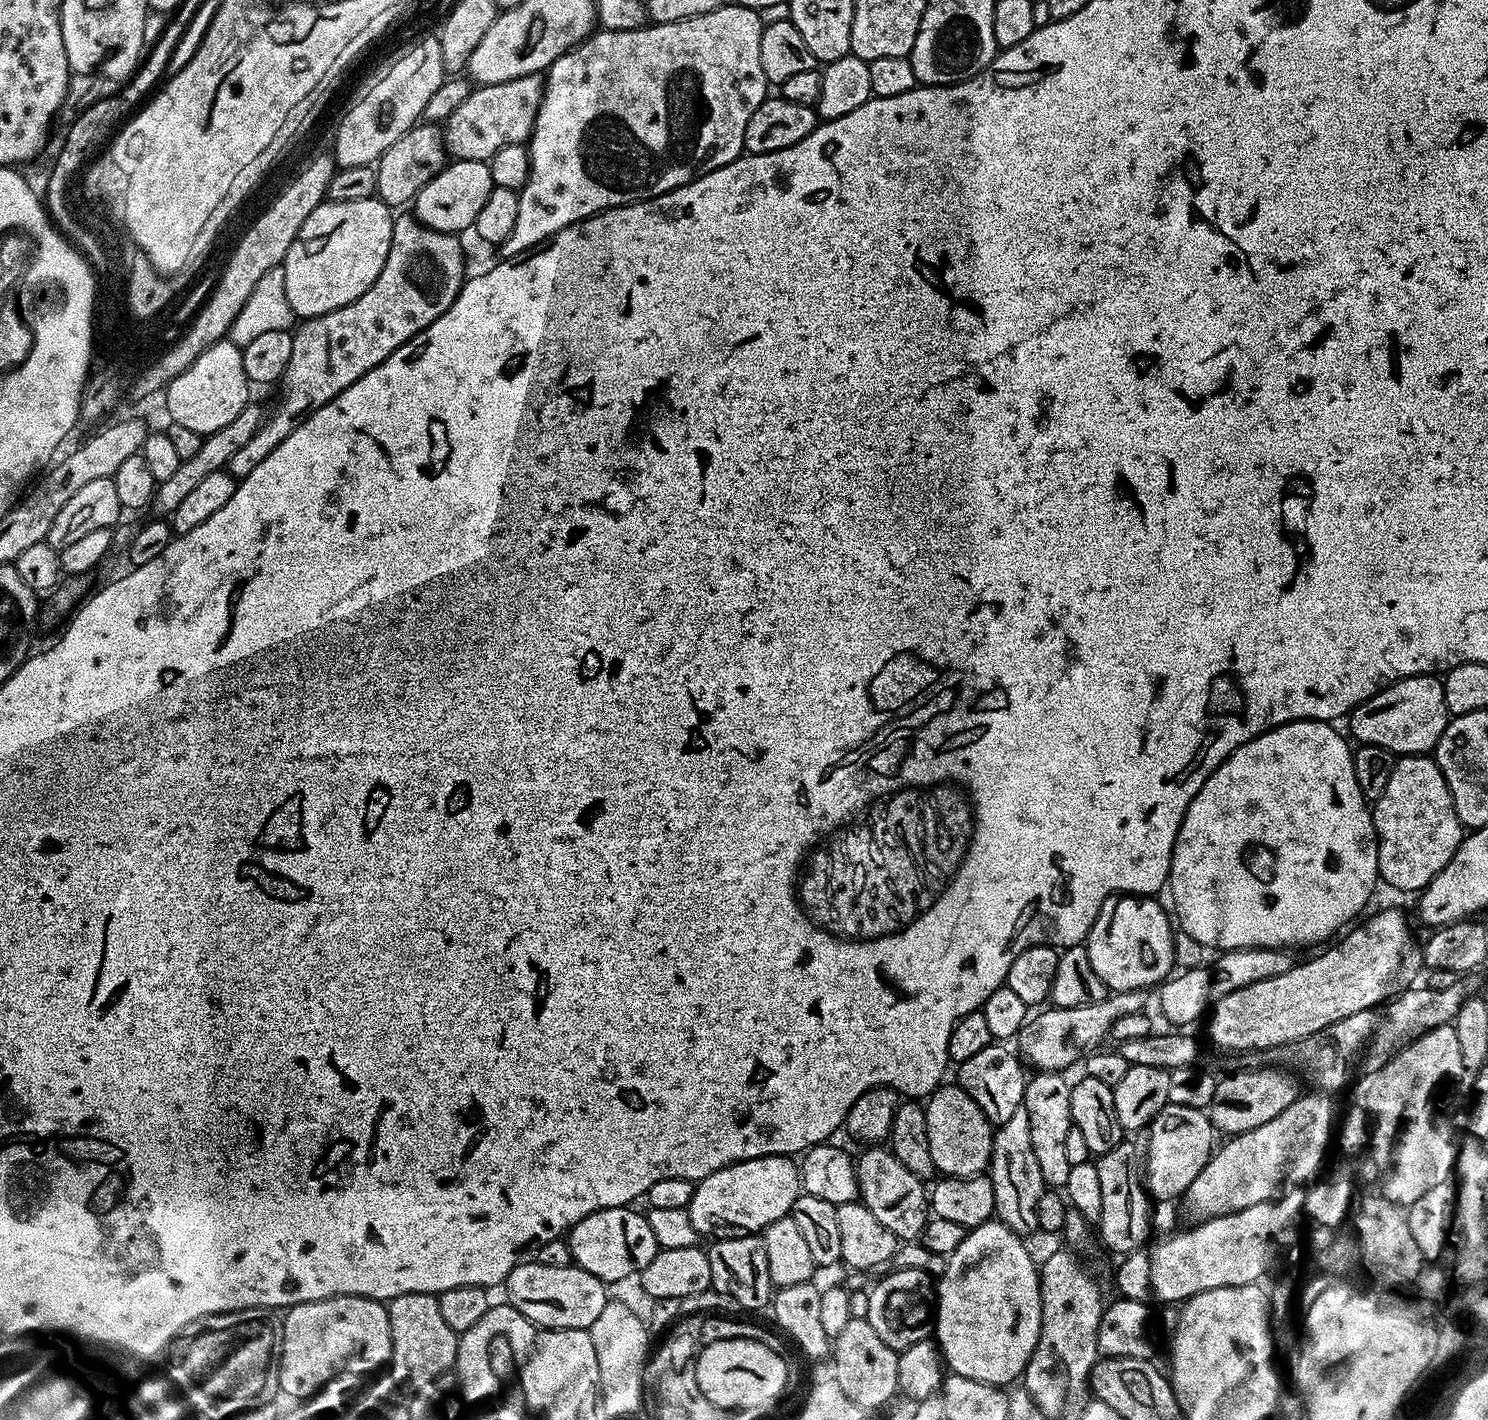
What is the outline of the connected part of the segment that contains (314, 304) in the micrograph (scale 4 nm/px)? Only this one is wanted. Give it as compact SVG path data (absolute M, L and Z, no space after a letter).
M375 198L358 202L328 200L318 205L310 214L310 218L302 222L302 230L298 230L298 238L294 238L282 265L286 278L286 302L290 302L293 317L321 316L366 294L378 274L382 274L382 266L386 266L386 254L390 254L392 241L393 219L393 209Z

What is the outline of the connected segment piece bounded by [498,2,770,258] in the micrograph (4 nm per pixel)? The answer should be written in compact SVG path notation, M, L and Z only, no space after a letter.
M728 2L710 14L682 22L621 32L596 30L556 59L546 69L544 97L538 106L532 139L526 144L528 181L519 189L518 218L510 238L498 246L499 255L523 256L571 224L608 208L661 196L740 159L746 122L770 95L758 58L764 26L757 9Z

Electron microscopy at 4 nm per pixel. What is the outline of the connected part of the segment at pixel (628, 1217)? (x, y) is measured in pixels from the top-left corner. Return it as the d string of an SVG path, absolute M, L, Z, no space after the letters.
M625 1206L622 1208L598 1210L594 1214L582 1218L582 1222L578 1222L573 1226L567 1233L566 1239L568 1248L572 1252L575 1267L594 1274L594 1278L611 1282L611 1280L624 1280L627 1276L635 1277L646 1266L650 1266L650 1261L656 1257L658 1245L654 1231L651 1230L645 1213L643 1211L641 1213L635 1212L634 1209L635 1207Z

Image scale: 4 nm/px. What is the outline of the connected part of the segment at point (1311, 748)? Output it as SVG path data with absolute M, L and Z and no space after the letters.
M1295 720L1263 732L1261 736L1254 737L1250 742L1238 746L1238 750L1231 752L1212 771L1210 778L1206 778L1202 790L1194 794L1194 802L1190 802L1182 826L1178 830L1178 838L1174 842L1172 865L1166 888L1167 891L1172 891L1172 904L1176 907L1174 920L1179 931L1190 934L1190 938L1203 944L1205 949L1287 948L1300 950L1303 944L1321 943L1320 945L1323 945L1331 941L1345 926L1351 925L1361 915L1359 912L1367 906L1368 899L1371 898L1372 891L1380 880L1376 827L1372 821L1372 808L1369 801L1365 800L1362 790L1358 790L1358 778L1354 778L1353 749L1348 748L1349 741L1343 735L1340 737L1332 728L1335 727L1323 720Z

